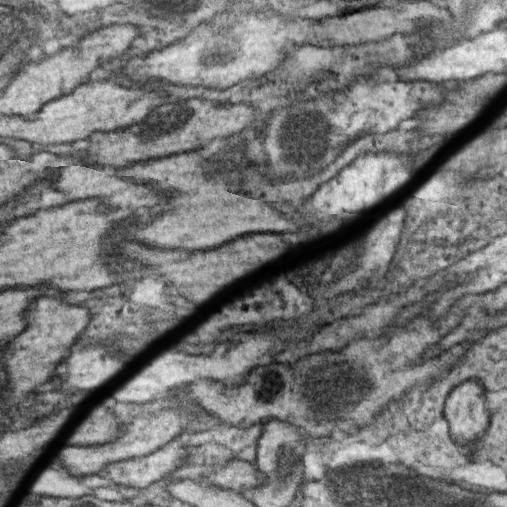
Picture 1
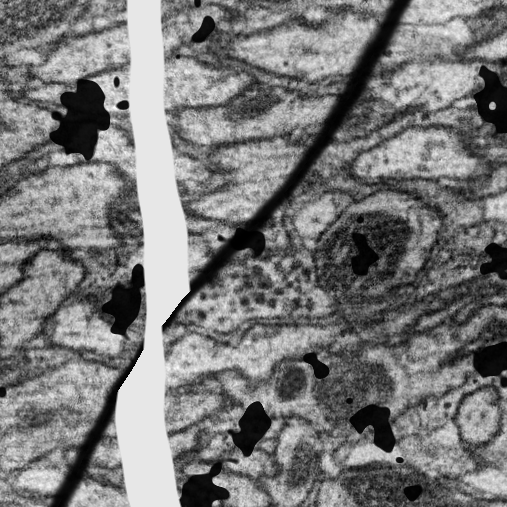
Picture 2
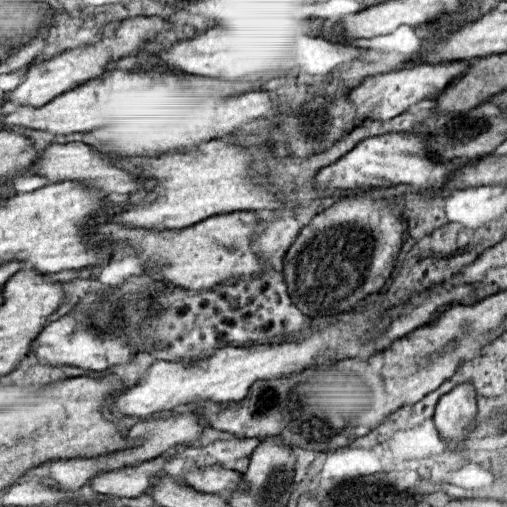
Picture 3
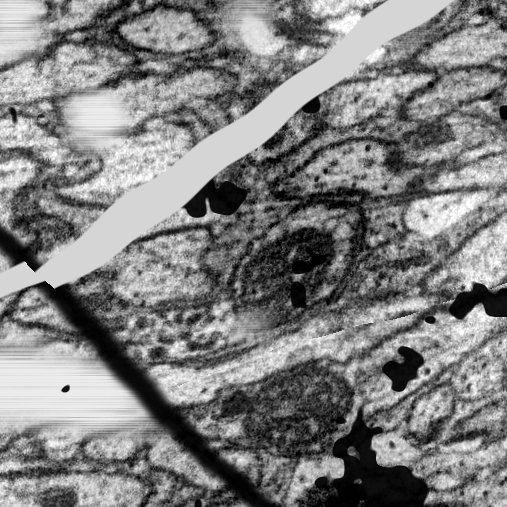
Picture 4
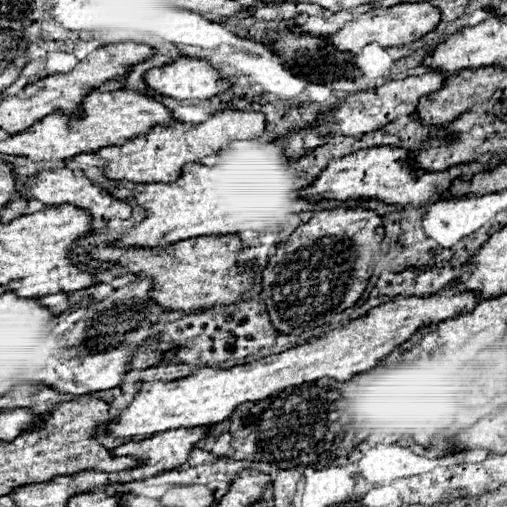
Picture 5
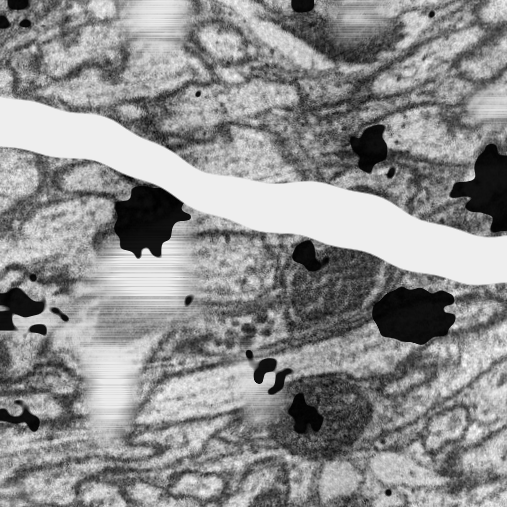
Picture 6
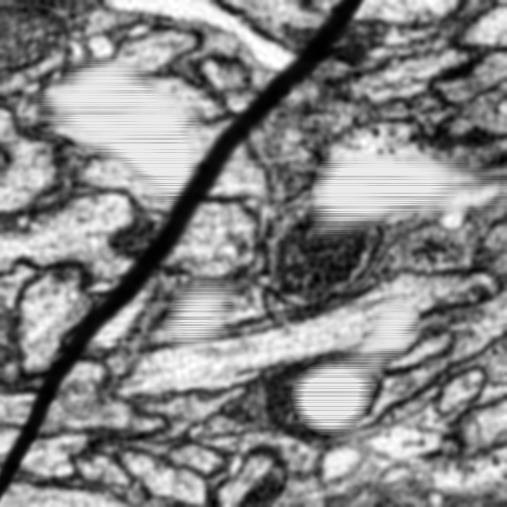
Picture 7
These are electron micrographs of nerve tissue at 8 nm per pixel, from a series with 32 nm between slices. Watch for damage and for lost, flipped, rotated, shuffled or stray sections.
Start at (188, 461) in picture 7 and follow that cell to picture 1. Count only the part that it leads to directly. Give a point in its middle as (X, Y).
(239, 475)

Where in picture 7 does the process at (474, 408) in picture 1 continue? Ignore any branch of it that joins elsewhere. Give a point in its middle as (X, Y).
(466, 387)

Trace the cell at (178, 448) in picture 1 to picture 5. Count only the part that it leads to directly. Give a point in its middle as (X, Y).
(94, 506)

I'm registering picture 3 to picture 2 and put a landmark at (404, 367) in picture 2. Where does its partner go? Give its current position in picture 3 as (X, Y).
(380, 375)

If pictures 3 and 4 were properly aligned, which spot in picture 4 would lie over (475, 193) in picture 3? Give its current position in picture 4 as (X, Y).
(432, 201)

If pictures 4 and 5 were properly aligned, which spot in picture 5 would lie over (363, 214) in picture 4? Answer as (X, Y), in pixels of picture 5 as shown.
(381, 222)

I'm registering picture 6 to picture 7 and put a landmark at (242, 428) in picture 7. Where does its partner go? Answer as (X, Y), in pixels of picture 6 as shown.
(240, 449)

